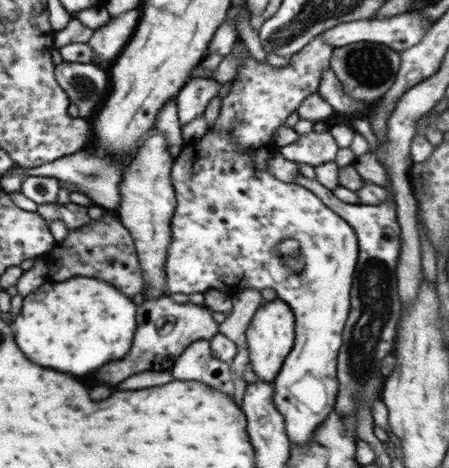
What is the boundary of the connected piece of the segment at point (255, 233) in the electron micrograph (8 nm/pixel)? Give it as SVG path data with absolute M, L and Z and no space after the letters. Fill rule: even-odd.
M323 33L317 34L311 42L307 43L307 45L305 45L305 47L303 47L299 52L290 57L291 61L289 61L287 65L276 67L270 65L269 63L258 62L255 58L251 57L245 45L246 44L241 39L235 41L235 44L233 45L232 53L235 54L235 56L243 56L243 61L239 61L239 73L237 73L237 76L232 81L232 88L227 94L227 98L221 101L220 112L217 116L217 120L215 120L213 126L208 128L203 137L192 143L185 143L182 152L178 156L175 156L177 166L172 166L172 182L177 182L176 199L179 204L176 206L177 218L172 218L173 254L169 254L169 295L177 294L177 292L187 295L195 294L195 292L201 292L201 294L204 294L207 290L215 288L217 290L221 290L221 292L225 292L225 294L232 298L241 291L245 290L245 288L255 288L259 291L263 290L263 288L271 288L271 290L276 291L279 299L287 302L292 307L293 312L295 312L296 320L295 342L291 352L287 355L287 357L285 357L285 362L283 363L281 370L279 370L277 376L273 380L275 391L273 391L272 401L273 404L277 406L279 412L283 414L283 418L285 418L285 430L290 442L297 444L297 446L305 446L312 441L312 437L315 436L315 430L328 420L328 416L333 412L333 406L335 406L335 396L337 396L337 354L339 354L339 348L343 346L343 336L341 336L341 332L343 332L343 328L345 328L345 322L347 322L349 311L351 310L350 292L353 284L352 278L358 262L358 238L355 228L346 219L341 218L336 211L333 211L322 198L317 197L311 190L308 190L307 187L300 186L296 183L287 183L278 180L278 178L275 178L273 173L269 171L269 165L267 165L267 162L269 161L269 154L271 154L271 150L275 148L275 146L269 146L269 144L273 144L273 134L275 134L275 130L277 130L281 124L286 122L290 114L293 114L293 112L300 108L300 105L303 104L305 98L318 92L320 89L320 83L323 81L324 70L330 68L334 47L331 43L325 42ZM299 232L301 232L301 234L309 234L315 242L327 244L327 246L331 248L331 252L327 252L327 256L325 256L325 254L323 254L323 256L319 256L319 258L321 258L321 260L319 260L319 262L321 262L321 276L315 280L315 284L305 284L303 288L293 288L291 292L285 292L285 288L273 286L275 282L271 280L269 272L265 270L265 266L267 266L265 262L267 262L267 260L261 260L261 258L259 258L259 252L271 253L276 246L279 245L279 242L285 240L285 238L297 236ZM307 378L309 378L309 380L313 380L313 382L317 380L317 382L331 382L331 384L301 384L301 382L303 382L303 380L307 380Z

